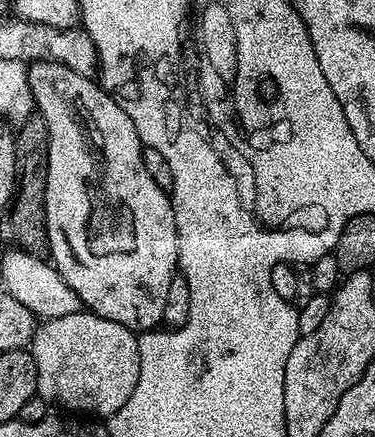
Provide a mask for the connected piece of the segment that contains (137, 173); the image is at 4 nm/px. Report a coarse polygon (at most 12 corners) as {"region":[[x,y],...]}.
{"region":[[29,66],[46,251],[92,314],[164,323],[176,208],[96,79]]}

